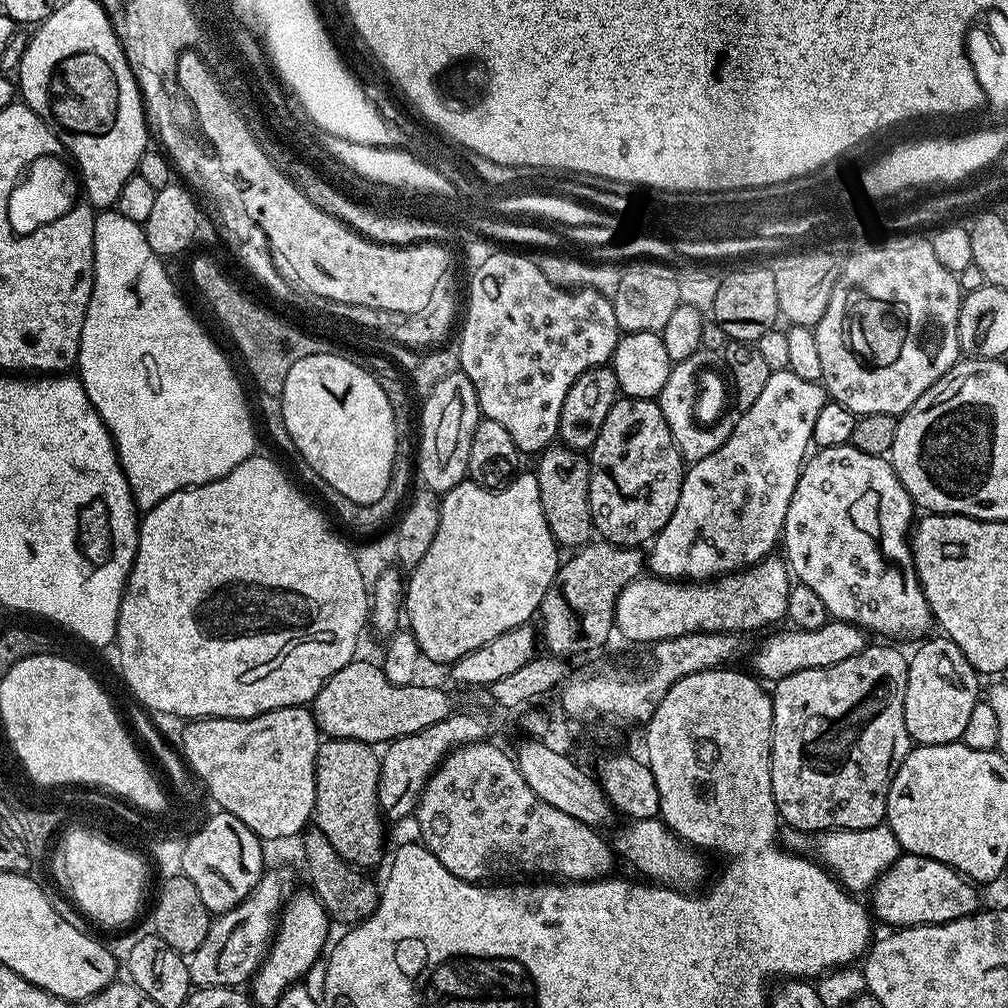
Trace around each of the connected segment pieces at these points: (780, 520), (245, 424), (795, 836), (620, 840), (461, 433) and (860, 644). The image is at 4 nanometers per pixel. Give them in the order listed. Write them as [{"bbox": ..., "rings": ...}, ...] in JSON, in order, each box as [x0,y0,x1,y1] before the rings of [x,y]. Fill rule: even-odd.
[{"bbox":[647,370,826,582],"rings":[[[787,370],[772,372],[754,406],[743,409],[736,416],[736,425],[730,438],[726,438],[726,442],[722,442],[714,454],[706,454],[706,458],[695,461],[685,471],[682,494],[678,494],[678,506],[674,506],[670,522],[662,526],[647,549],[647,571],[661,580],[707,582],[769,559],[775,553],[772,551],[775,548],[777,551],[781,543],[786,510],[790,510],[794,486],[798,486],[800,472],[810,452],[814,422],[824,403],[826,389],[823,383],[798,378],[798,374]]]},{"bbox":[78,210,257,510],"rings":[[[104,210],[96,217],[94,226],[94,282],[90,302],[86,310],[86,318],[82,326],[80,339],[80,359],[78,361],[78,378],[84,383],[90,402],[98,410],[102,422],[108,427],[112,441],[116,443],[116,458],[122,470],[128,476],[128,485],[137,509],[147,510],[158,506],[162,498],[170,498],[170,494],[180,492],[183,488],[194,488],[197,484],[209,484],[234,470],[243,460],[249,460],[257,451],[256,428],[252,425],[252,416],[248,413],[248,400],[244,397],[244,388],[236,377],[230,361],[224,352],[204,333],[204,328],[188,313],[182,297],[176,293],[168,272],[164,269],[165,261],[150,250],[150,242],[146,242],[146,234],[141,225],[130,222],[120,212]]]},{"bbox":[782,822,902,894],"rings":[[[886,822],[870,826],[866,830],[834,828],[831,832],[815,834],[785,827],[782,832],[782,844],[785,849],[797,854],[811,854],[835,876],[837,884],[849,894],[871,893],[878,878],[886,874],[886,870],[890,870],[890,866],[894,866],[894,862],[902,854],[898,838]]]},{"bbox":[610,818,704,890],"rings":[[[646,818],[645,820],[628,820],[617,830],[613,836],[610,836],[612,851],[617,857],[620,856],[624,860],[629,860],[638,871],[641,877],[647,878],[649,881],[655,882],[661,886],[670,888],[678,888],[681,890],[692,890],[695,884],[700,884],[704,880],[704,860],[697,849],[690,844],[685,844],[680,837],[672,833],[671,828],[659,818]]]},{"bbox":[418,371,481,494],"rings":[[[458,371],[442,378],[432,393],[423,397],[424,409],[418,416],[418,480],[427,491],[443,494],[458,486],[468,475],[470,442],[481,420],[472,379]]]},{"bbox":[751,618,866,682],"rings":[[[831,618],[818,630],[785,627],[785,632],[769,631],[764,641],[751,653],[752,668],[761,681],[775,682],[786,678],[786,674],[798,674],[798,670],[818,670],[826,666],[838,666],[838,662],[846,662],[846,658],[854,658],[866,647],[864,629],[850,622],[833,620]]]}]

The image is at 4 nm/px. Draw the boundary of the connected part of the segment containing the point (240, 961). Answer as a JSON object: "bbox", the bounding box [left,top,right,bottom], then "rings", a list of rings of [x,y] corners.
{"bbox":[188,867,293,988],"rings":[[[269,867],[247,900],[231,908],[229,912],[219,913],[208,928],[206,942],[202,942],[202,946],[198,946],[198,950],[190,954],[188,969],[193,985],[196,988],[234,988],[247,985],[260,969],[261,962],[272,946],[278,917],[293,892],[291,870]]]}

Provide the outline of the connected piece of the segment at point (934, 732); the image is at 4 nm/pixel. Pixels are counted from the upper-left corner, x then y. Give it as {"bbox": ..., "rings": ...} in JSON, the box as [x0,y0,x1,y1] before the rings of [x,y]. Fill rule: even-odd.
{"bbox":[904,634,981,745],"rings":[[[936,634],[933,640],[927,640],[916,653],[911,653],[908,662],[904,703],[906,730],[917,745],[955,744],[963,737],[966,721],[981,699],[981,677],[976,668],[970,666],[966,654],[947,636]]]}

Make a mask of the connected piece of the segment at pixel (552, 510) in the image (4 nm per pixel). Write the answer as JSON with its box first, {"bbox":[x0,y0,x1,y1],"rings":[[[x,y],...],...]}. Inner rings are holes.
{"bbox":[534,442,594,550],"rings":[[[556,442],[539,453],[540,460],[534,465],[538,478],[540,501],[546,522],[550,526],[550,534],[556,539],[561,549],[575,550],[591,541],[594,536],[592,515],[588,505],[590,494],[589,461],[583,451],[565,448]]]}

